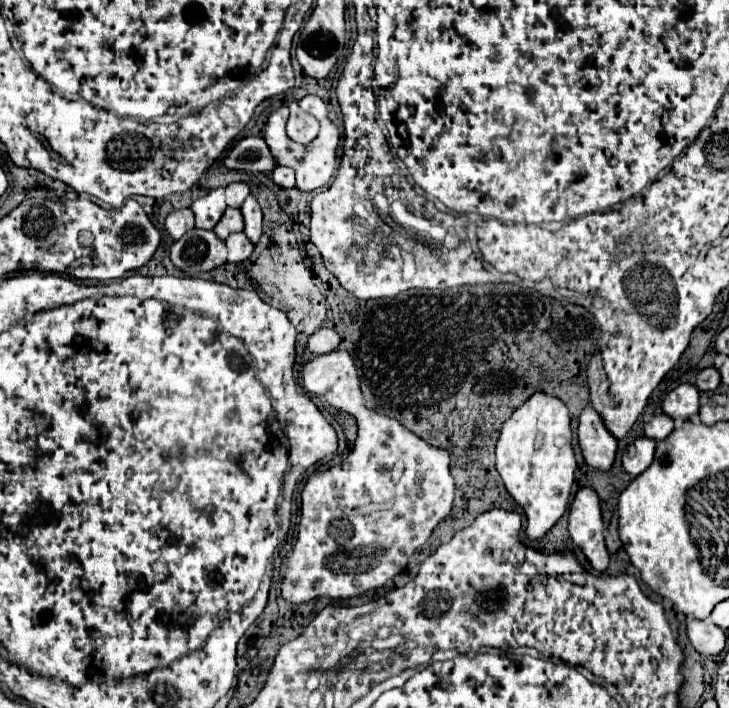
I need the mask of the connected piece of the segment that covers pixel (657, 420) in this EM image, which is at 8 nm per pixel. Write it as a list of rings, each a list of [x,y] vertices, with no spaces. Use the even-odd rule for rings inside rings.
[[[657,415],[653,417],[653,421],[645,425],[645,437],[655,441],[663,441],[671,431],[673,431],[673,419],[667,415]]]

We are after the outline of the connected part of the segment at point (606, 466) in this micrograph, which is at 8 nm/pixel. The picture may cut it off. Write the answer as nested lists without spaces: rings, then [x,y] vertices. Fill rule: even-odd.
[[[585,407],[579,417],[577,437],[587,467],[595,471],[609,471],[613,467],[617,439],[613,439],[611,433],[603,429],[599,413],[595,413],[591,407]]]

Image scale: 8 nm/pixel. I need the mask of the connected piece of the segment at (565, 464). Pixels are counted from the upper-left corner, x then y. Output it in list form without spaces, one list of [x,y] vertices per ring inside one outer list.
[[[537,391],[511,415],[509,421],[503,423],[495,455],[495,465],[507,493],[525,511],[525,535],[533,541],[543,539],[567,509],[577,469],[571,447],[571,417],[565,403]]]

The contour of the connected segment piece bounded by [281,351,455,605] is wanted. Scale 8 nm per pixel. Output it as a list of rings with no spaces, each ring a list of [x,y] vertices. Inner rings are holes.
[[[347,351],[319,355],[307,361],[301,369],[301,381],[309,393],[321,395],[329,405],[333,405],[333,399],[341,397],[341,403],[333,407],[357,419],[359,435],[355,439],[353,451],[341,465],[311,475],[301,491],[299,533],[293,551],[285,561],[285,577],[281,583],[281,597],[295,605],[307,603],[317,597],[355,597],[363,595],[365,591],[383,587],[389,579],[393,579],[397,573],[405,569],[413,551],[429,539],[437,523],[449,515],[453,505],[455,481],[449,473],[449,453],[445,449],[431,447],[427,441],[407,431],[399,421],[385,417],[373,409],[367,409],[361,401],[359,385],[355,385],[355,379],[349,379],[353,375],[345,373],[345,369],[355,369],[355,363]]]

